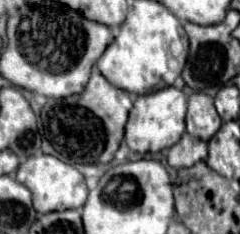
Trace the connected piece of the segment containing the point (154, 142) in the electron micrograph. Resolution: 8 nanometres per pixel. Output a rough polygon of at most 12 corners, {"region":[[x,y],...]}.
{"region":[[165,87],[133,97],[125,141],[135,153],[173,147],[187,97]]}

